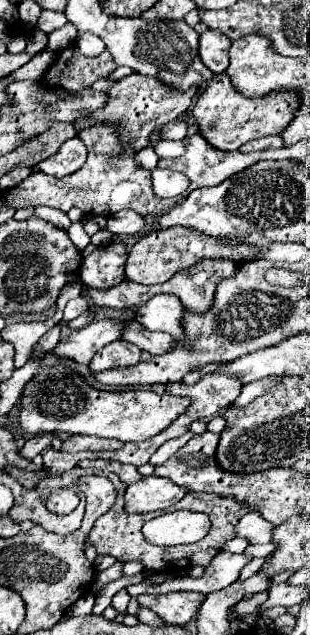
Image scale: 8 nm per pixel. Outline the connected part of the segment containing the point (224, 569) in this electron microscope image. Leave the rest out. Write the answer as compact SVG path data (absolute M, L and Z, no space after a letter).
M221 551L213 559L213 563L209 563L209 567L205 567L201 577L185 577L185 579L169 577L161 585L149 585L149 581L143 581L139 585L129 585L127 591L131 597L137 597L141 593L167 593L167 591L179 591L179 589L211 593L211 591L219 591L219 589L235 583L241 569L249 561L251 559L245 555L233 555L233 553Z

